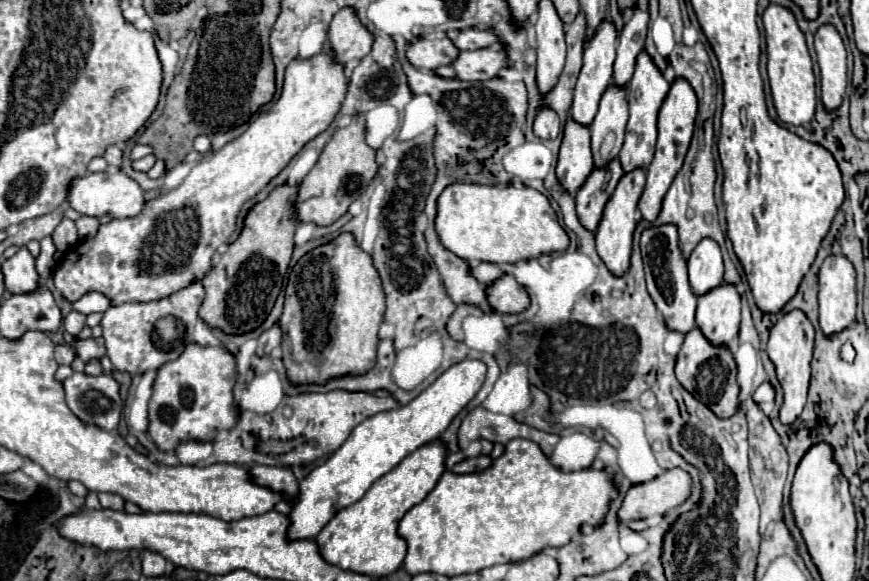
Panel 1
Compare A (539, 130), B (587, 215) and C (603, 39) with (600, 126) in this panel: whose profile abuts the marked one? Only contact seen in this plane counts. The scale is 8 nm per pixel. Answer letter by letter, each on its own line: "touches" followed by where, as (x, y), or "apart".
A: apart
B: touches (606, 164)
C: touches (598, 105)

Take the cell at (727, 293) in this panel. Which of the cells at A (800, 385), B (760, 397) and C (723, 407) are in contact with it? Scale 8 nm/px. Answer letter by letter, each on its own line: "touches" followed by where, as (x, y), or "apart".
A: apart
B: apart
C: touches (709, 340)

